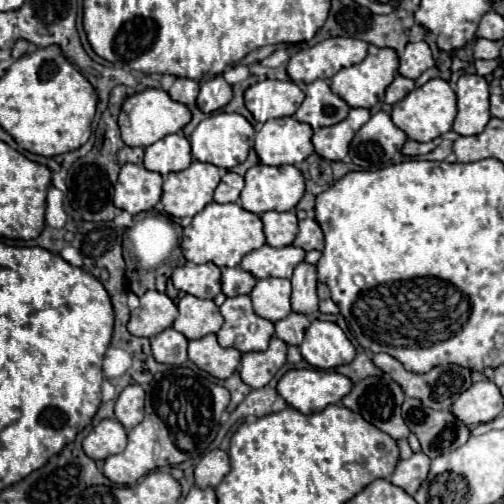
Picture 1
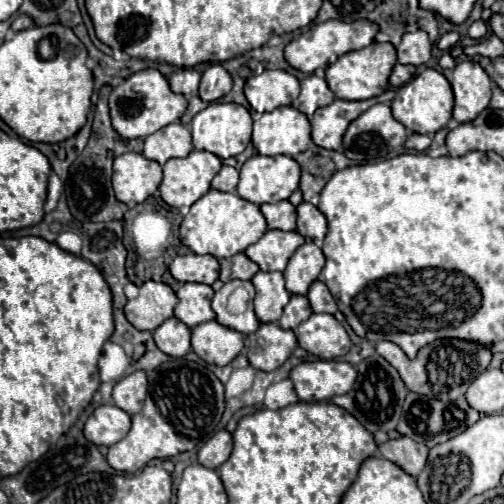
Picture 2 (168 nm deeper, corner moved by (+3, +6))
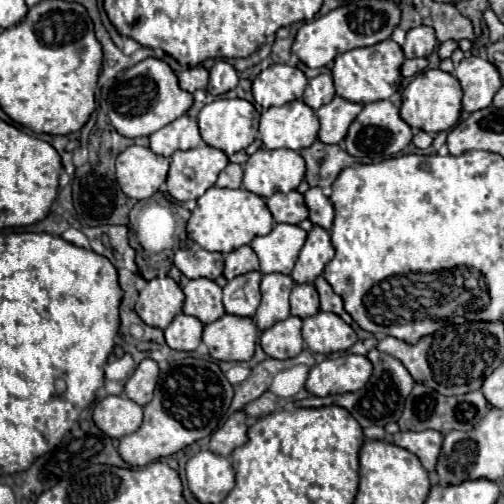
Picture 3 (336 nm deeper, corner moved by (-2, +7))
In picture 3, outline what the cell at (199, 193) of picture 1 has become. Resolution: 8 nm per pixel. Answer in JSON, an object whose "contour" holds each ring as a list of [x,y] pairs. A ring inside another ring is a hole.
{"contour":[[[201,144],[191,150],[177,150],[171,156],[171,168],[167,176],[167,188],[169,194],[179,200],[197,200],[205,194],[211,186],[215,186],[215,180],[219,172],[229,164],[225,152]]]}

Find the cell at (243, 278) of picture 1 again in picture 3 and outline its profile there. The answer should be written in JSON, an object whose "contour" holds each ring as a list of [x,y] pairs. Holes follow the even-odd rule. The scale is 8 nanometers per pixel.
{"contour":[[[241,246],[241,248],[225,254],[223,276],[227,280],[231,280],[235,276],[241,276],[241,274],[247,274],[251,270],[259,270],[259,258],[257,258],[257,254],[253,252],[251,246]]]}

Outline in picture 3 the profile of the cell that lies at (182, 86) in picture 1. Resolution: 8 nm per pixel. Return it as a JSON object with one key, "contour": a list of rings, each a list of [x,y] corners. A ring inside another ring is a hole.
{"contour":[[[195,66],[195,68],[183,70],[179,74],[179,86],[187,92],[195,92],[199,88],[205,88],[207,80],[209,80],[209,72],[203,66]]]}

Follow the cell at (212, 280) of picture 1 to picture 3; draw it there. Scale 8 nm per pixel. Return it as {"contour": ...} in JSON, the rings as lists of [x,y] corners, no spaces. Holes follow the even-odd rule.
{"contour":[[[177,250],[175,266],[187,278],[209,278],[215,280],[223,274],[223,254],[207,250]]]}

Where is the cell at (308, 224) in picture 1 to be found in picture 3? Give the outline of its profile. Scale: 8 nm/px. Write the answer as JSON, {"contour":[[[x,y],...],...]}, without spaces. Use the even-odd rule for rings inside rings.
{"contour":[[[309,188],[305,192],[305,202],[309,206],[309,220],[329,230],[333,226],[333,204],[325,196],[323,188]]]}

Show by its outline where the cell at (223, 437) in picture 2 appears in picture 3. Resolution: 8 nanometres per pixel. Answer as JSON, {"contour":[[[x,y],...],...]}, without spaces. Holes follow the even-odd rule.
{"contour":[[[243,410],[233,412],[229,416],[229,420],[211,436],[209,448],[215,454],[229,456],[235,448],[239,448],[247,442],[247,422],[249,422],[249,416],[245,416]]]}

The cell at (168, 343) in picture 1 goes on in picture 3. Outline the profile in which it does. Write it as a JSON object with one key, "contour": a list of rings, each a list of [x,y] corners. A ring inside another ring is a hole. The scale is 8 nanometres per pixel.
{"contour":[[[179,314],[167,328],[165,328],[165,340],[173,350],[195,350],[201,344],[201,332],[203,324],[195,316]]]}

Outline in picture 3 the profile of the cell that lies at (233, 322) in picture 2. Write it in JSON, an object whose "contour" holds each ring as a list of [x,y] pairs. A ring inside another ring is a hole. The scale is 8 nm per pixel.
{"contour":[[[257,270],[229,280],[223,286],[225,310],[235,316],[255,316],[255,310],[259,308],[261,302],[259,282],[261,282],[261,272]]]}

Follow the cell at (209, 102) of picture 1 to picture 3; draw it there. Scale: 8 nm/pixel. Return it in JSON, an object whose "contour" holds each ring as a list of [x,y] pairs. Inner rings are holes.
{"contour":[[[217,60],[209,74],[211,76],[209,76],[207,92],[211,92],[213,96],[225,94],[237,86],[237,70],[225,60]]]}

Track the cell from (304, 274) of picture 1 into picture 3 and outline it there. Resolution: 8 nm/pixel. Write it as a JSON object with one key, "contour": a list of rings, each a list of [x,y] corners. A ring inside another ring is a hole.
{"contour":[[[313,226],[311,232],[307,234],[307,240],[301,248],[301,254],[297,258],[297,264],[293,268],[291,278],[297,284],[313,282],[325,268],[325,264],[335,256],[331,236],[325,228]]]}

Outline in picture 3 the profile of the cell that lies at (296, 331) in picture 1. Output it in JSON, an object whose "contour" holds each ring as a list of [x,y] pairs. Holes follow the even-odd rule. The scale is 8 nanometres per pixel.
{"contour":[[[295,284],[291,292],[291,314],[299,318],[307,318],[319,312],[319,294],[315,286],[309,284]]]}

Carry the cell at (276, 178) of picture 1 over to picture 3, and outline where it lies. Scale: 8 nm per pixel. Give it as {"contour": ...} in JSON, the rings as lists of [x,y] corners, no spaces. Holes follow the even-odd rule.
{"contour":[[[259,148],[255,154],[249,156],[249,160],[243,166],[243,188],[253,192],[253,194],[259,194],[263,198],[269,198],[275,192],[295,190],[299,186],[299,182],[303,180],[303,176],[305,176],[305,160],[295,150],[287,150],[287,148],[265,150],[265,148]]]}

